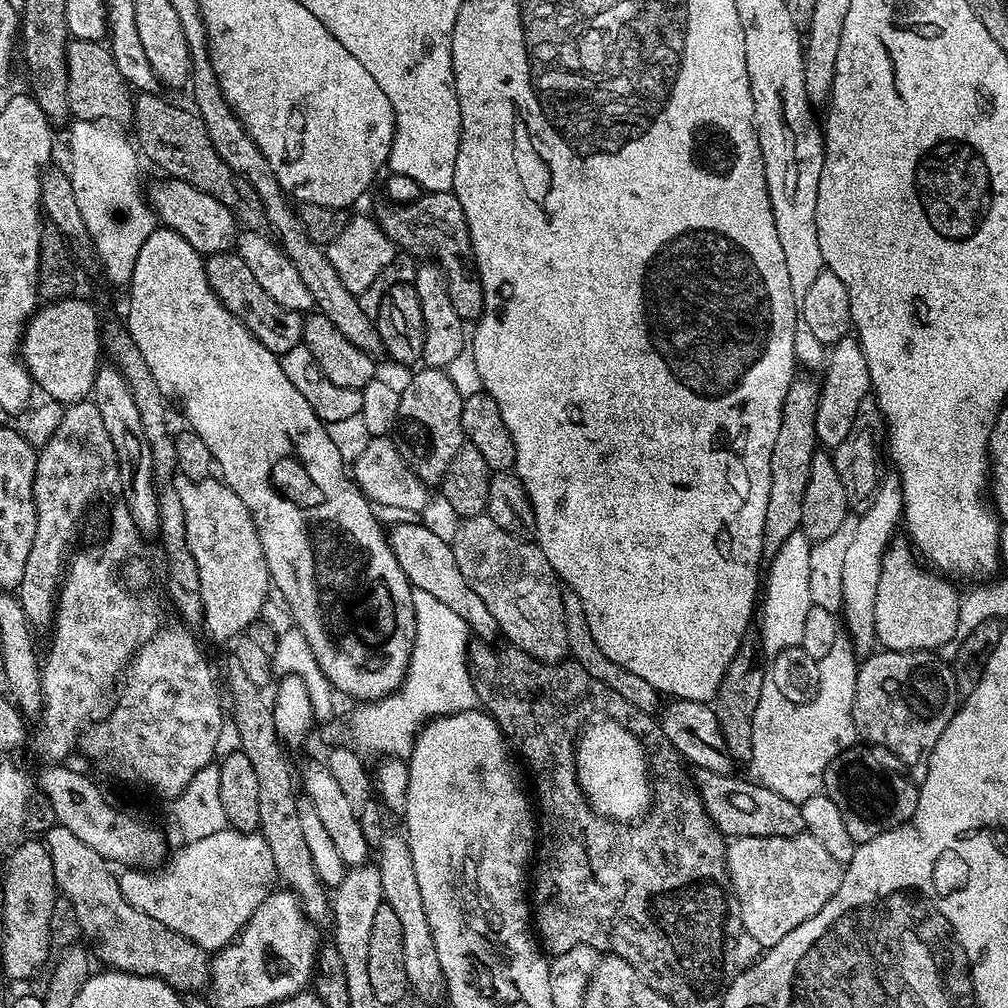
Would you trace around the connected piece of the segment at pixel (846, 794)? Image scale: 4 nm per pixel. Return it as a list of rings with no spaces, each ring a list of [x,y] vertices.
[[[856,746],[846,749],[826,766],[823,790],[823,795],[838,806],[846,830],[856,845],[870,842],[870,838],[878,838],[878,834],[886,834],[886,830],[905,824],[914,814],[920,797],[919,787],[907,775],[875,768],[858,749]]]

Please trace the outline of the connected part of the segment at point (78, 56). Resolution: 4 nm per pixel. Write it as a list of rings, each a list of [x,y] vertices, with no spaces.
[[[99,40],[68,41],[68,110],[78,120],[103,120],[113,126],[127,125],[132,118],[134,92],[114,66],[111,47]]]

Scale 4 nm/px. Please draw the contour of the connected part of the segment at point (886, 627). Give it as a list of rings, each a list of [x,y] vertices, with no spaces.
[[[890,543],[882,558],[882,578],[878,578],[878,598],[874,606],[876,639],[889,652],[939,650],[950,642],[958,628],[962,592],[952,585],[955,583],[951,579],[927,567],[920,568],[917,553],[905,544]]]

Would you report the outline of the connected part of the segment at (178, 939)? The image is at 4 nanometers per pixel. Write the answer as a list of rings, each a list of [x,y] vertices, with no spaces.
[[[52,826],[46,843],[54,862],[57,889],[63,899],[65,896],[72,903],[72,912],[101,965],[132,976],[157,976],[181,994],[194,991],[203,980],[205,983],[209,979],[209,953],[132,906],[122,894],[117,873],[112,873],[113,865],[86,846],[82,838],[74,838],[70,830]]]

